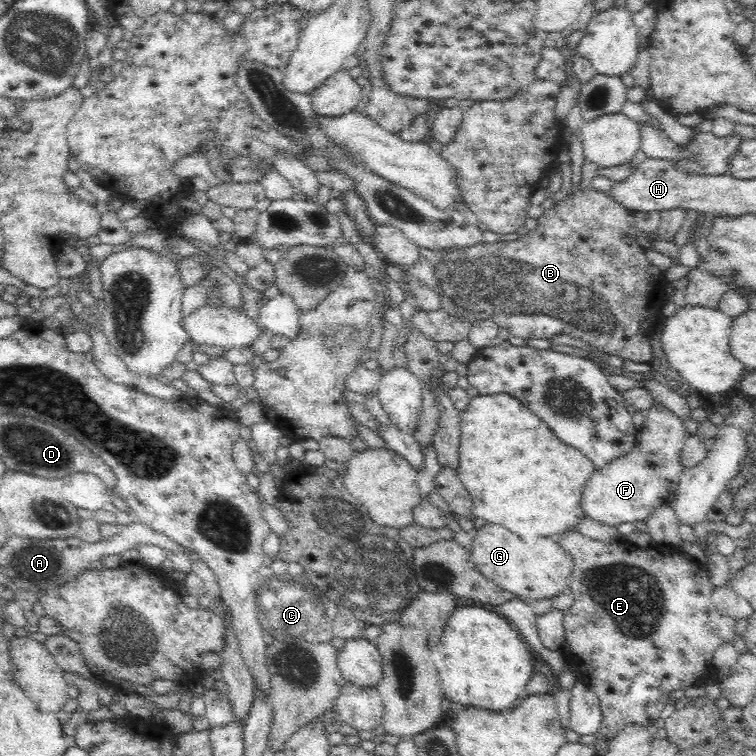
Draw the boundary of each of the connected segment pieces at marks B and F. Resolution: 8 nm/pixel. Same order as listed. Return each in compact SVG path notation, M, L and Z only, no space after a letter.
M578 187L575 194L568 195L566 200L560 204L542 212L537 220L536 228L528 231L521 239L495 243L480 242L464 251L419 249L421 258L416 264L408 268L408 272L418 281L424 283L430 290L439 292L442 296L440 306L452 316L460 316L460 318L465 318L472 323L477 320L490 319L496 322L500 328L510 331L512 336L520 336L520 338L525 339L531 337L552 339L560 336L560 334L568 334L568 336L573 336L574 338L587 340L591 345L596 346L598 350L603 350L606 354L614 354L620 356L620 358L632 360L632 362L655 364L658 351L657 345L653 343L653 338L663 321L661 306L667 300L664 290L668 280L664 270L658 269L646 259L647 250L637 241L639 232L633 212L598 189L581 190Z
M657 402L649 410L643 412L643 415L645 417L644 425L640 430L637 430L635 447L632 452L624 454L600 470L595 470L586 481L582 498L580 498L584 517L588 517L601 525L618 527L624 523L635 524L644 521L651 512L660 506L673 504L672 502L676 498L675 489L684 469L680 465L680 461L685 438L688 436L687 431L680 417Z

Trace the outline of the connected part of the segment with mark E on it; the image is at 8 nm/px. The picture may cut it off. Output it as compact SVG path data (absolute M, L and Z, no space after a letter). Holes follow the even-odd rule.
M572 531L560 534L556 541L573 562L567 591L572 595L574 604L564 611L562 646L584 666L578 670L586 676L592 693L598 697L602 734L612 738L628 725L648 727L655 724L662 705L638 709L627 696L630 680L642 672L651 672L662 682L661 694L665 700L674 690L699 687L698 683L706 671L715 674L711 662L717 648L726 642L733 642L736 634L736 620L724 616L710 600L714 585L707 566L689 561L678 546L660 544L645 549L626 542L603 543ZM592 614L600 621L590 621Z

